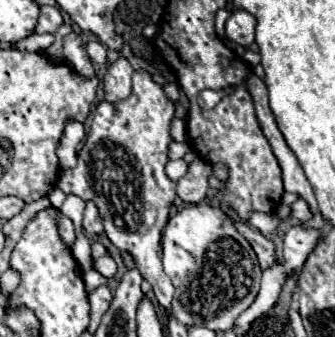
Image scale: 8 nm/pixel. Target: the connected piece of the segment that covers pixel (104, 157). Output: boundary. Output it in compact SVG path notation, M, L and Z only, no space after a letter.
M147 71L133 73L133 91L125 101L99 101L93 111L91 129L83 149L77 153L77 165L67 169L57 183L63 193L73 193L83 201L93 201L105 225L111 243L127 251L135 267L153 287L157 301L169 307L173 299L173 283L165 275L159 249L161 231L169 219L175 195L175 181L165 173L167 151L171 139L173 103L161 85L153 83Z

